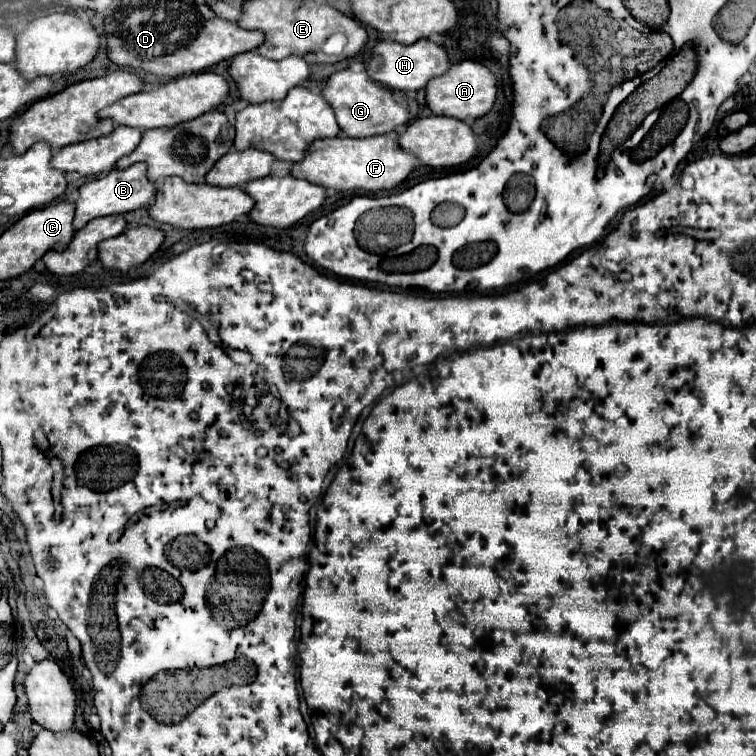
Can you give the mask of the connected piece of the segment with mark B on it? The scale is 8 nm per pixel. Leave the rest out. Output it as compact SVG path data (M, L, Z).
M145 163L131 165L129 169L113 169L105 177L89 181L79 189L79 199L75 203L77 211L75 211L73 225L75 225L75 229L81 229L91 219L105 217L105 215L115 215L115 213L129 213L129 211L135 211L139 207L151 205L153 199L155 199L155 193L157 193L157 187L155 187L155 183L149 181Z

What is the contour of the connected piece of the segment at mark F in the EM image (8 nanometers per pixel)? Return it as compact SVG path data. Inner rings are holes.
M339 135L333 139L319 139L313 143L305 159L297 163L291 173L293 177L301 177L305 181L325 185L327 189L337 191L383 191L393 189L395 185L403 183L411 171L417 167L419 159L415 155L409 155L407 151L401 151L397 141L387 135L379 137L365 137L355 139L347 135Z

